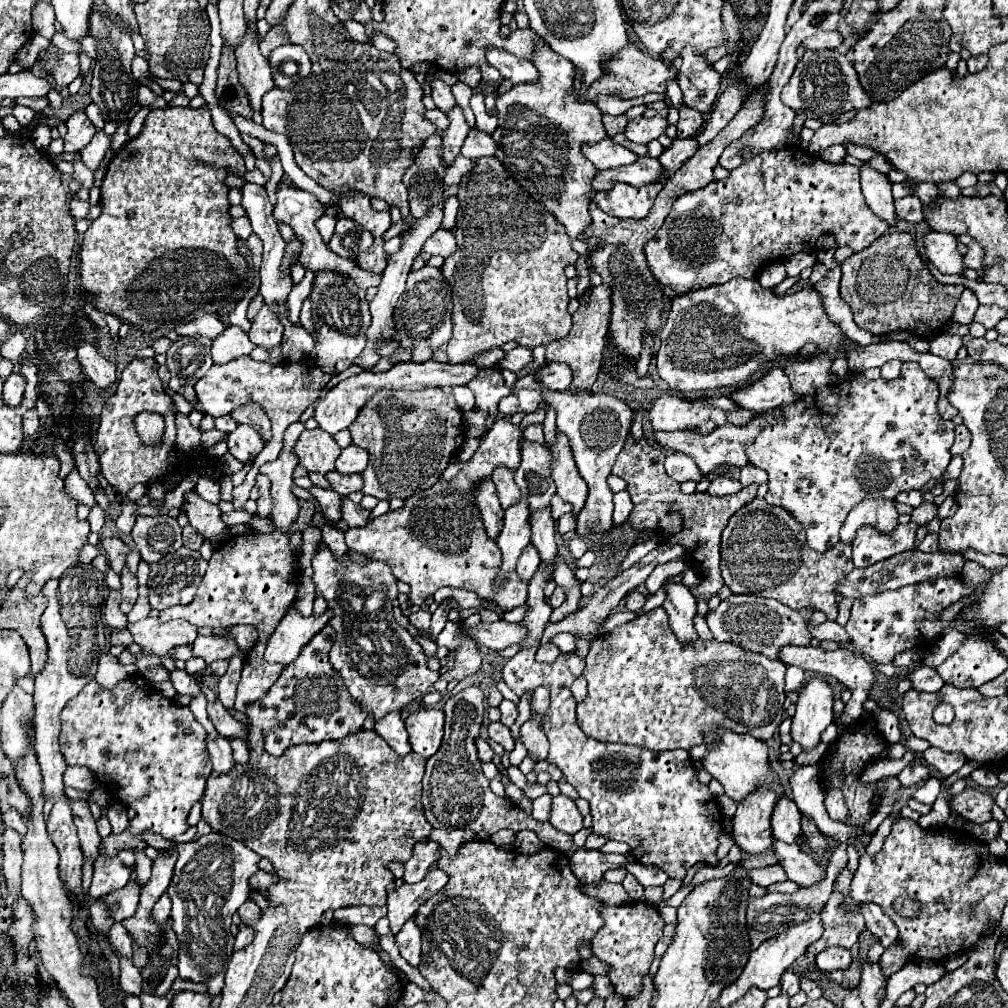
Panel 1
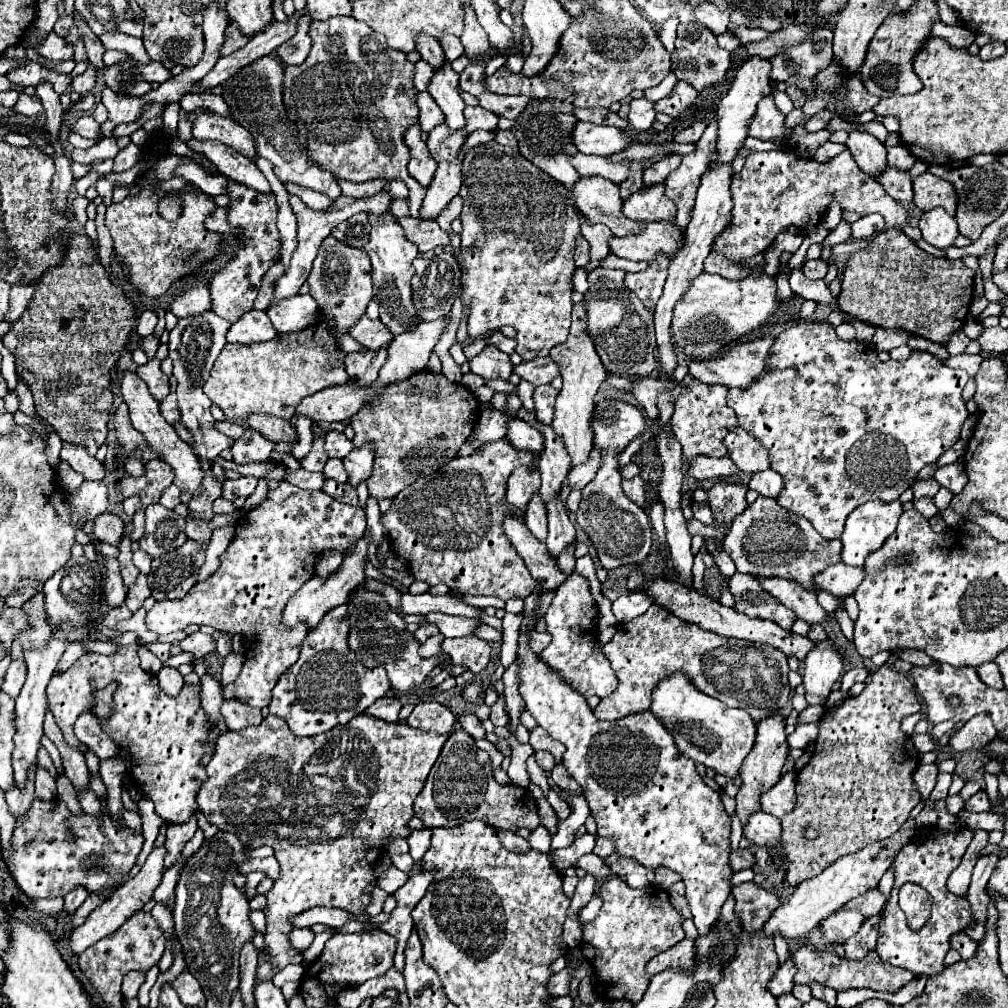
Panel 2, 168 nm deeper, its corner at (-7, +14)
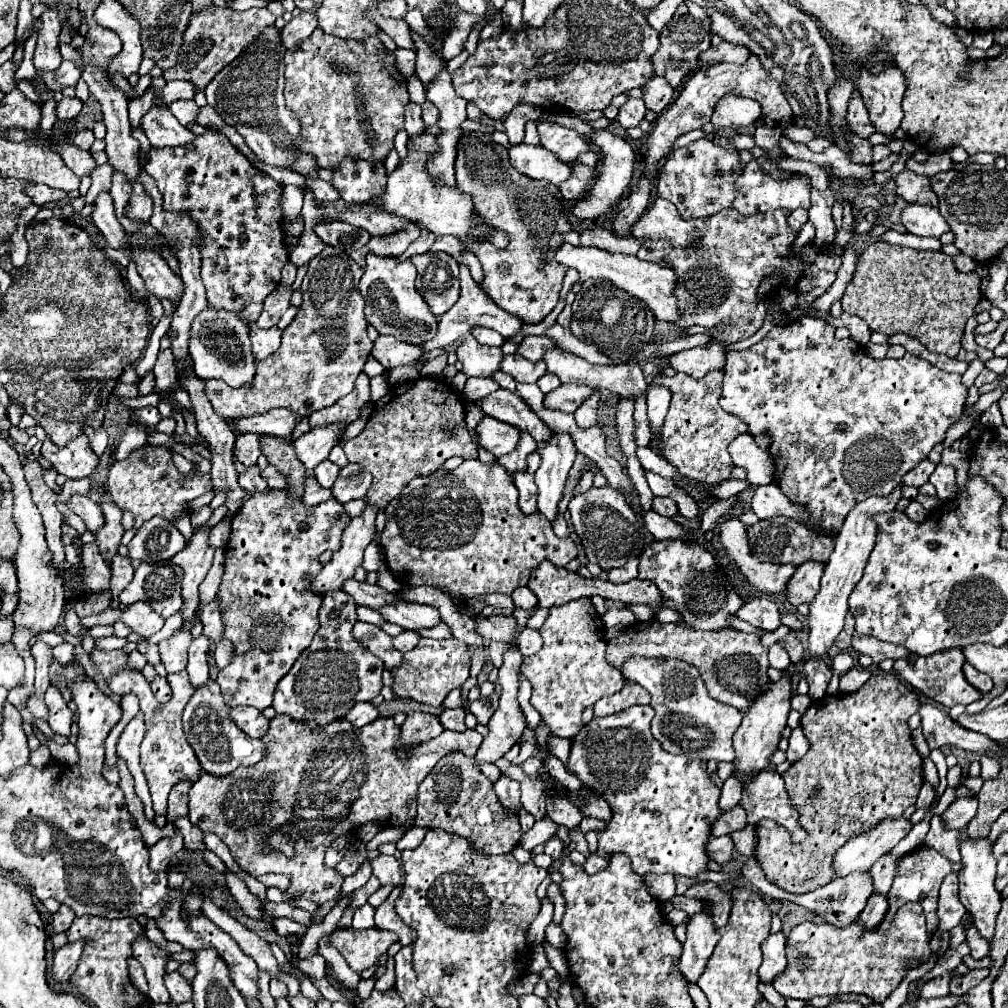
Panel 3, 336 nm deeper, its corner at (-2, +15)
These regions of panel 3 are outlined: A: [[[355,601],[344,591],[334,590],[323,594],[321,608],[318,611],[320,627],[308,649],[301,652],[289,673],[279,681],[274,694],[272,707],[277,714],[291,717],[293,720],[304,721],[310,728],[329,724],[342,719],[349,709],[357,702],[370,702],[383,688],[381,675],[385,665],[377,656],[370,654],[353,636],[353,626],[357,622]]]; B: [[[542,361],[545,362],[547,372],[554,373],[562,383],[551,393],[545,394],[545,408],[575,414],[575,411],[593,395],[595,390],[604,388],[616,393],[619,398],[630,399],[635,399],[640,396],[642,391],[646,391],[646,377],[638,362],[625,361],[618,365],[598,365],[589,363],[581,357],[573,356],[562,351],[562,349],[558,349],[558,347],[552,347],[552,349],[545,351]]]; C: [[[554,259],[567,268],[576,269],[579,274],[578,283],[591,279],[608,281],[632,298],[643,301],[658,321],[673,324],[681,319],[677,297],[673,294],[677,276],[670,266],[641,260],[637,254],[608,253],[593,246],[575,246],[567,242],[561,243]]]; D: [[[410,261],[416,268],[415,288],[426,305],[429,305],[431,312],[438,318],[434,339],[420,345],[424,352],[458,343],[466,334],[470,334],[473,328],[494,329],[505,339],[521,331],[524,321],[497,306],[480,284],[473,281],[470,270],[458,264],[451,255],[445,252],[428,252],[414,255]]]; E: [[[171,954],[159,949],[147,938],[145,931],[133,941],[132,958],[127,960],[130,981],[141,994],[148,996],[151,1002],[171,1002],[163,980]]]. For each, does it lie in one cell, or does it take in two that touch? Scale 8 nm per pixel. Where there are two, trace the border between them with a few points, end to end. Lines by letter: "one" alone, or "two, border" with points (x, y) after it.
A: one
B: two, border (562, 384), (581, 383), (596, 389)
C: one
D: two, border (460, 265), (459, 296), (449, 308), (437, 317)
E: two, border (132, 958), (143, 970), (147, 982), (147, 995)

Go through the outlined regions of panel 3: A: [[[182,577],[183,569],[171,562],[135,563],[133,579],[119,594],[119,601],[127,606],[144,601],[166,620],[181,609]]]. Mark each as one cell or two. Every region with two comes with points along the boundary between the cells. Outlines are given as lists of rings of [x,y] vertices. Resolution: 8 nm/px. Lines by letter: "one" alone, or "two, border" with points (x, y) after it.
A: one

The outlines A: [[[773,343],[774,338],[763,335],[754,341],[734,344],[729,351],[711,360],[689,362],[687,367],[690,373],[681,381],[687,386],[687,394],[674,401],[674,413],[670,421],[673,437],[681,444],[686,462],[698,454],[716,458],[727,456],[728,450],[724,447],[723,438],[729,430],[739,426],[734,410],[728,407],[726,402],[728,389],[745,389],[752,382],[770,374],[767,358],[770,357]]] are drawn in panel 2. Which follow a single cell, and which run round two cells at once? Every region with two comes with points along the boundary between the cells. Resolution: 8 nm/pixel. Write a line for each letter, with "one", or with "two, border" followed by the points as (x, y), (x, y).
A: two, border (689, 375), (696, 377), (700, 381), (720, 383), (728, 388)

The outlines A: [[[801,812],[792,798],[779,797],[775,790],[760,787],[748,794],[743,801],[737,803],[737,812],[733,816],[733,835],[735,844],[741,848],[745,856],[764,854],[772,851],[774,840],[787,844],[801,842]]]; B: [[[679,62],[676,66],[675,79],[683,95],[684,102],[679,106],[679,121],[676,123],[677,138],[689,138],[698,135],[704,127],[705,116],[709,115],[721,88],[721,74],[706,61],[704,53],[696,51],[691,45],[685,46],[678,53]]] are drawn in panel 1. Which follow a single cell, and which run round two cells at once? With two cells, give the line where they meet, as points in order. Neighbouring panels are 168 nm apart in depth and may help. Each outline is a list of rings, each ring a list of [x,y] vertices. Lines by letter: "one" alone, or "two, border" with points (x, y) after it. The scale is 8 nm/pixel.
A: two, border (779, 797), (770, 814), (770, 832), (774, 839)
B: two, border (684, 100), (693, 107), (703, 115)

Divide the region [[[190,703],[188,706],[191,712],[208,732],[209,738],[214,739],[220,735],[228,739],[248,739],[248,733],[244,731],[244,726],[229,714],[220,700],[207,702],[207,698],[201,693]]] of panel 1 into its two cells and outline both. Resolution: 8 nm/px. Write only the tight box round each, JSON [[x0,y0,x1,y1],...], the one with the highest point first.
[[188,693,219,739],[206,699,248,739]]

